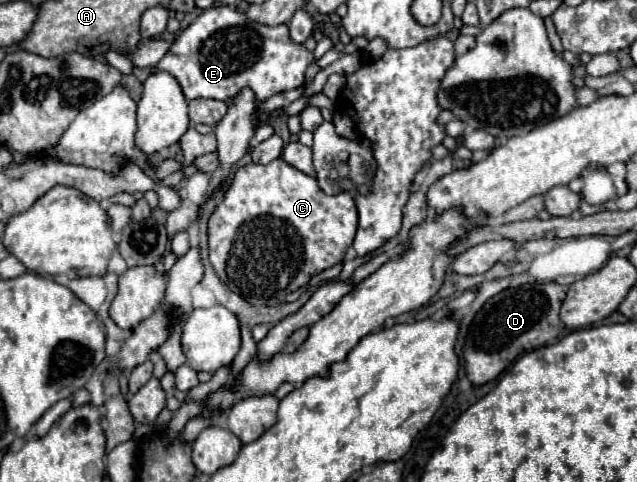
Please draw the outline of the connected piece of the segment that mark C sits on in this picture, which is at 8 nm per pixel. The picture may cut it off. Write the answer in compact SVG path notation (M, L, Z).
M275 159L267 165L249 163L235 171L223 201L209 217L209 261L231 291L241 297L245 295L253 305L271 307L283 303L289 293L305 287L313 275L339 263L343 253L351 247L355 231L357 207L347 191L329 197L319 189L317 179L297 171L283 159Z

